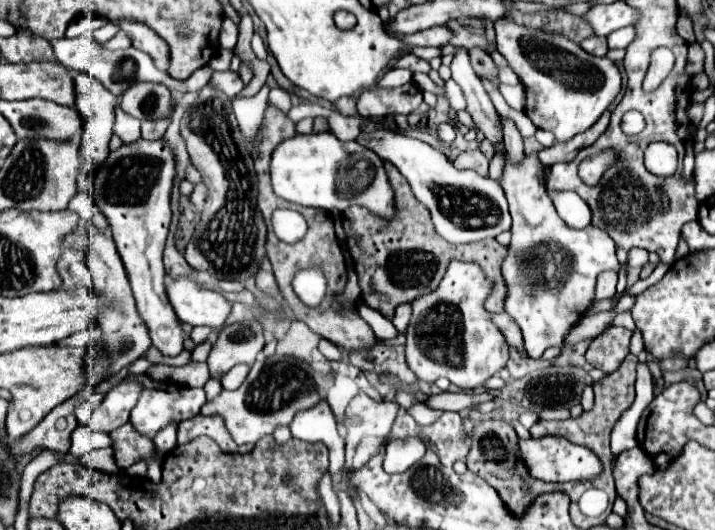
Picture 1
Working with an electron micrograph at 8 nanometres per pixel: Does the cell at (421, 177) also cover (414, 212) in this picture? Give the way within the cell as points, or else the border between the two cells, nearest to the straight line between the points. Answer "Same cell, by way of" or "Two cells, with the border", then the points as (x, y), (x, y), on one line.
Two cells, with the border (396, 166), (397, 170), (407, 179), (415, 198), (421, 204), (424, 204), (425, 208), (429, 211), (432, 227), (435, 231)

